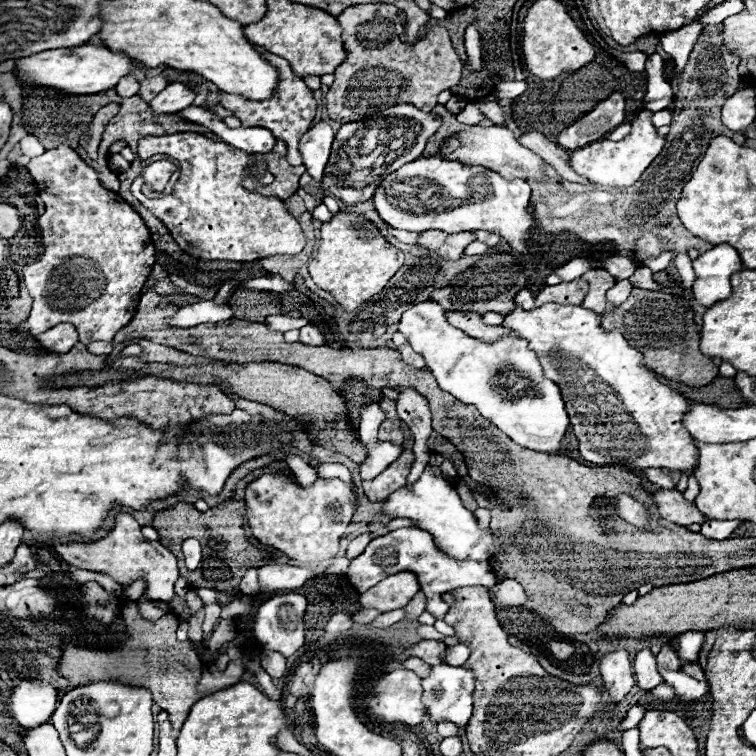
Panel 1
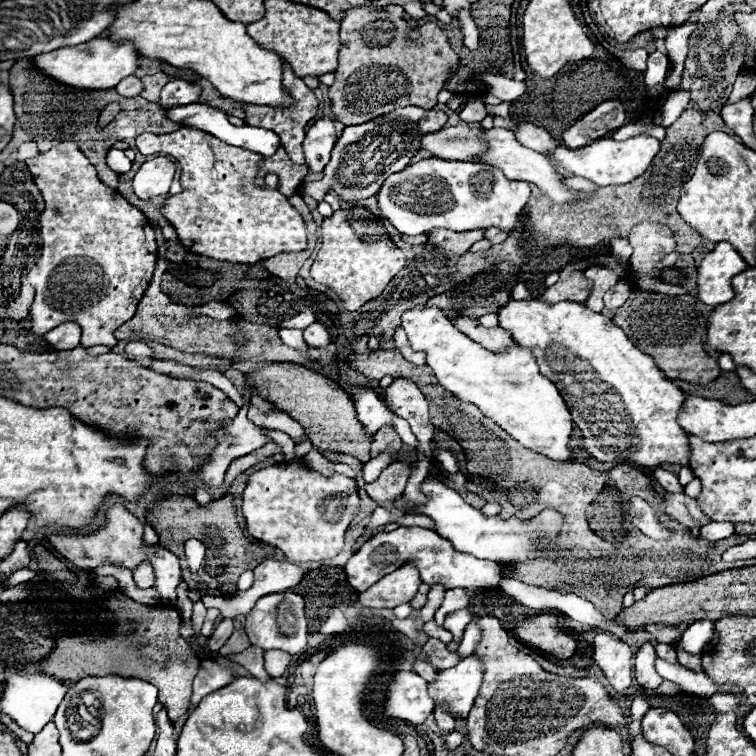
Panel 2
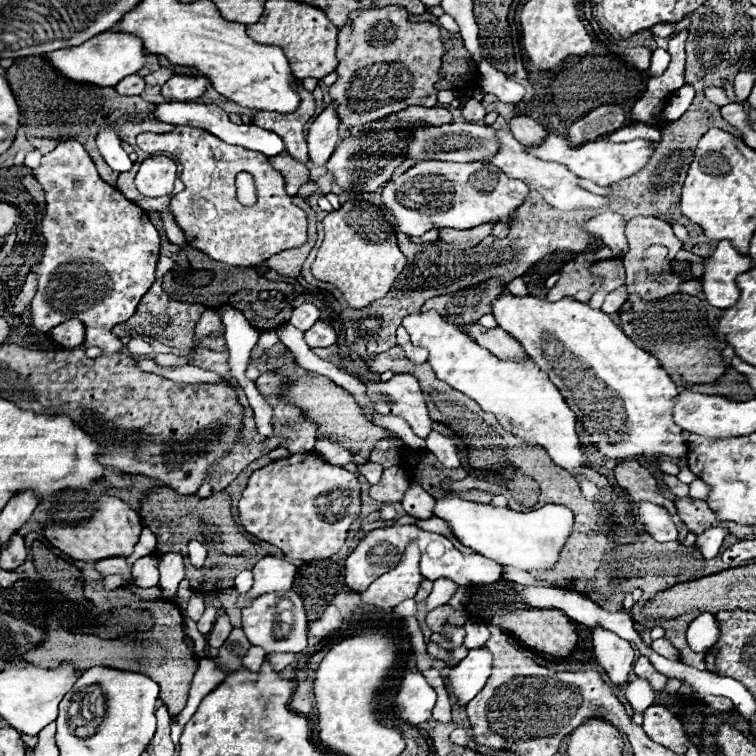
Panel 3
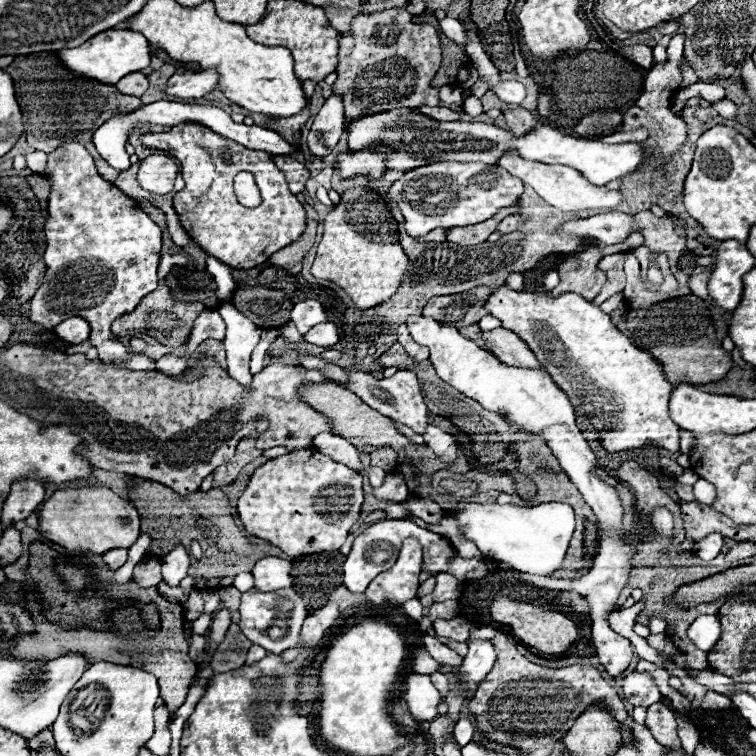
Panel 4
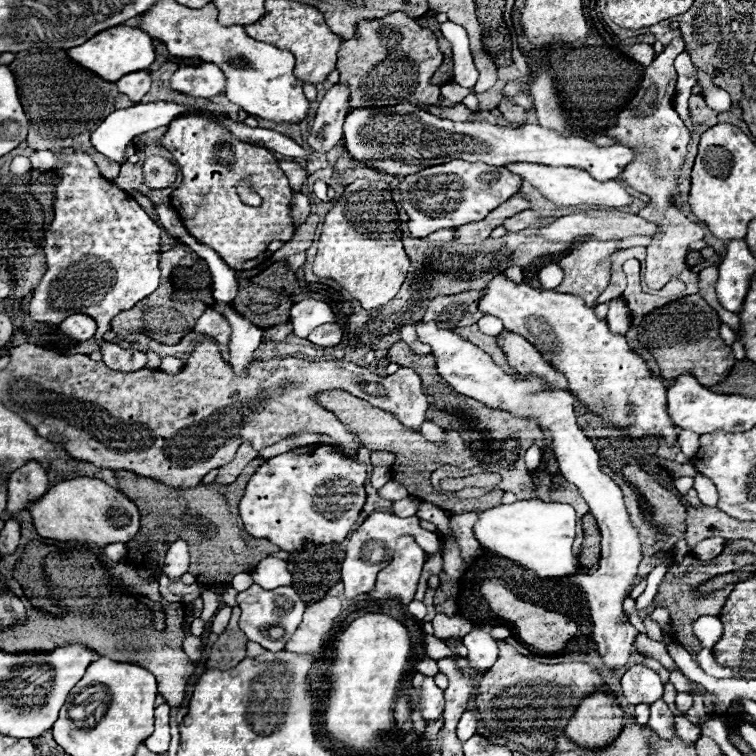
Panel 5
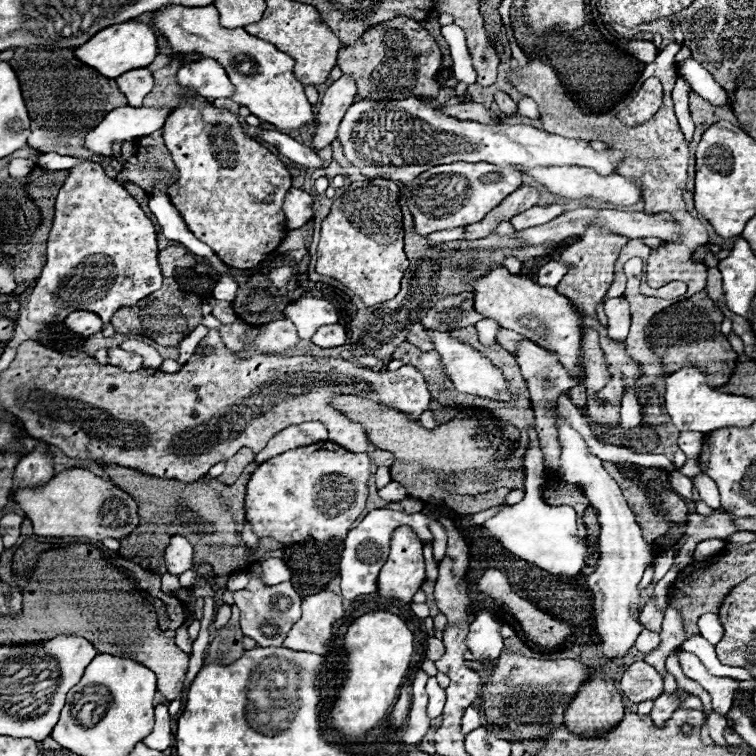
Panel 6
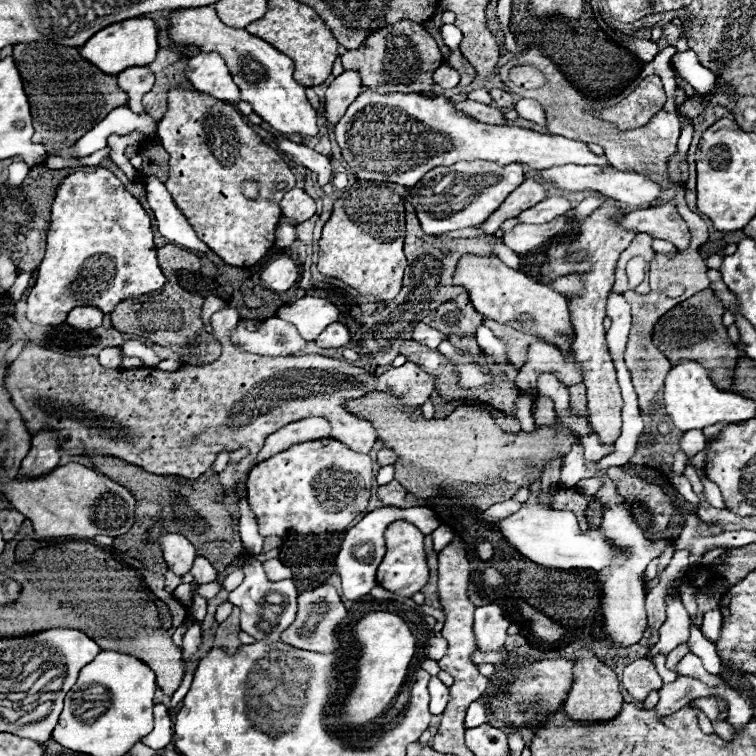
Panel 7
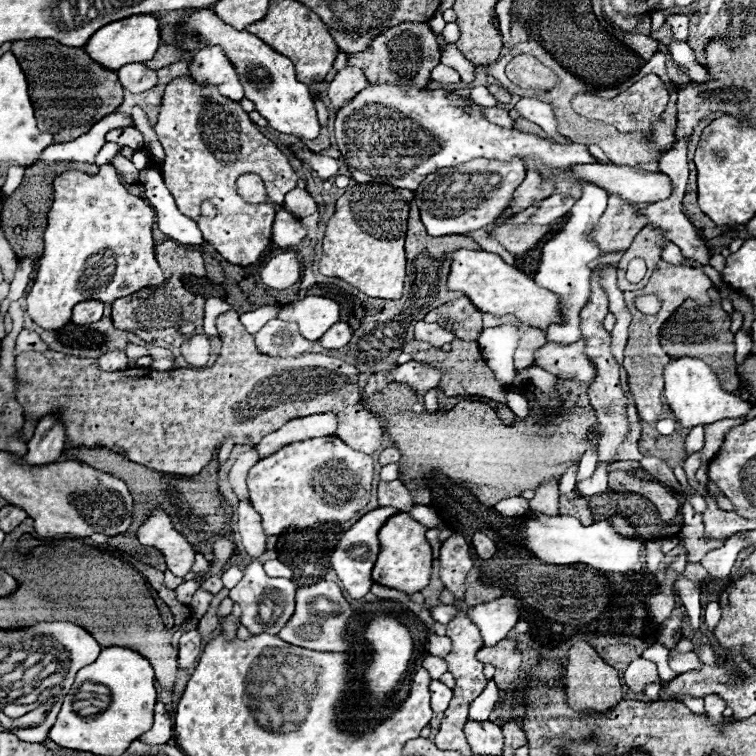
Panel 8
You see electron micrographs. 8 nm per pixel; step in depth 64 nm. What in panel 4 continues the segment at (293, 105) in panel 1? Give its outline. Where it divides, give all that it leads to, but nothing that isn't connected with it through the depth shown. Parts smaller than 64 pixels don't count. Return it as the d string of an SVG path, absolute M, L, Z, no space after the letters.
M310 100L306 102L304 112L300 112L300 116L288 116L288 120L280 120L280 116L270 116L266 122L266 128L272 128L274 132L278 132L280 136L284 136L284 140L290 140L292 148L296 148L296 152L304 150L304 144L298 142L298 132L300 128L308 122L310 118Z

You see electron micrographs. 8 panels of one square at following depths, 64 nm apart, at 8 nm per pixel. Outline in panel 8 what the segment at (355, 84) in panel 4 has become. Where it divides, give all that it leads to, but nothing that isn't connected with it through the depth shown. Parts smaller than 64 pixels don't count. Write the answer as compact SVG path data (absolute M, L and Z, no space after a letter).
M404 22L388 28L376 36L364 52L348 54L348 66L364 68L364 76L370 84L408 84L426 88L430 84L430 72L440 64L440 48L434 32L428 24Z

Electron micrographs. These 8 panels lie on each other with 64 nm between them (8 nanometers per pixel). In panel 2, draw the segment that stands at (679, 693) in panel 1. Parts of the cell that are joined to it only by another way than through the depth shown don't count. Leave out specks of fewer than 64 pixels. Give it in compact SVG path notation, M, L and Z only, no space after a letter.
M656 660L656 670L664 680L670 680L674 684L678 684L680 692L684 694L692 694L692 696L712 696L718 686L704 674L704 672L694 672L688 670L680 664L668 664L664 660Z

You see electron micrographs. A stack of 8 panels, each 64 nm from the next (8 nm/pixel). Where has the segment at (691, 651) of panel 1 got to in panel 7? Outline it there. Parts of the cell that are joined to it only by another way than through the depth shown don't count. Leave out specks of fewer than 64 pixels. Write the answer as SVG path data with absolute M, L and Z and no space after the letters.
M712 610L712 612L706 612L704 614L702 624L700 624L700 630L704 632L704 636L710 642L716 642L718 636L720 636L720 626L722 626L722 616L720 616L720 612Z

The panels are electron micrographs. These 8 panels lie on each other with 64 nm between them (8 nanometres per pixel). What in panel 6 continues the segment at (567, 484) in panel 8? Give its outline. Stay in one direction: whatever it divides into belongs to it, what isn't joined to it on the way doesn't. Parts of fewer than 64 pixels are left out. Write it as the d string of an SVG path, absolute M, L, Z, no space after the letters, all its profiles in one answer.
M552 402L552 416L556 420L558 428L558 442L562 448L560 454L560 470L562 480L576 484L582 488L584 496L590 500L590 504L598 512L600 520L600 564L596 572L592 572L586 578L586 586L592 592L594 598L594 618L596 618L596 632L602 642L602 654L608 660L624 658L626 652L634 646L638 634L644 630L640 622L632 616L632 608L638 610L642 604L642 598L638 594L638 582L650 564L654 560L652 552L648 550L648 544L642 538L640 526L634 522L634 514L630 506L626 504L620 486L612 480L612 476L602 468L602 460L596 458L588 446L586 440L558 414L558 402Z

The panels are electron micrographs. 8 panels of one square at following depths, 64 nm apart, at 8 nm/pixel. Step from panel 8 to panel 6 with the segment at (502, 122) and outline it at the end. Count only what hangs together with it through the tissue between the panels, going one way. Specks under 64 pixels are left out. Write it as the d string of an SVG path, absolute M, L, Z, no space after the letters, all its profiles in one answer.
M454 104L454 106L442 106L442 112L458 118L458 120L474 120L474 122L482 122L482 124L492 124L492 116L490 110L484 108L482 104Z

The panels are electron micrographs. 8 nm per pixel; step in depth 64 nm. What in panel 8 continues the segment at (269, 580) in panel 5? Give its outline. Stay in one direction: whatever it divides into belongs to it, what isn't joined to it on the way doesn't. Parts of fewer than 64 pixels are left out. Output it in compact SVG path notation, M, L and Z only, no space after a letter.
M268 560L268 562L264 562L264 570L272 578L292 578L292 570L286 564L282 564L280 560Z

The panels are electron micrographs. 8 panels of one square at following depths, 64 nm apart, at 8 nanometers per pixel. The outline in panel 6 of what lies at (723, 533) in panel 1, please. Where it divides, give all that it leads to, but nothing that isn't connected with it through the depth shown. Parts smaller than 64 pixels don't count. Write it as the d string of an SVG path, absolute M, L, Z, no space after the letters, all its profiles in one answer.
M720 538L702 540L702 542L696 546L696 550L694 550L694 558L696 558L696 560L704 560L704 558L708 558L708 556L718 554L722 548L724 548L724 540L720 540Z

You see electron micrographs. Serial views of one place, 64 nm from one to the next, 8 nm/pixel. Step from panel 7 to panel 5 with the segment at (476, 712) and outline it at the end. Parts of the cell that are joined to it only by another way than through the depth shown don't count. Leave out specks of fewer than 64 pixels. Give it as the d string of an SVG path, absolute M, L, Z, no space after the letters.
M466 710L466 712L462 714L462 718L460 718L460 722L458 722L456 734L458 734L458 738L464 742L464 740L472 738L476 732L478 732L478 720L476 720L476 714L470 712L470 710Z

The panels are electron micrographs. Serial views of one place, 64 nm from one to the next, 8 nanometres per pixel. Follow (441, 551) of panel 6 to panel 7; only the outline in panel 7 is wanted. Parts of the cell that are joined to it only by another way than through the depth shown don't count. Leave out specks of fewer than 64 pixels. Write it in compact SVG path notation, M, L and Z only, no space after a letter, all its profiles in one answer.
M445 524L440 526L432 532L433 549L436 553L439 553L447 544L449 544L453 538L454 532Z

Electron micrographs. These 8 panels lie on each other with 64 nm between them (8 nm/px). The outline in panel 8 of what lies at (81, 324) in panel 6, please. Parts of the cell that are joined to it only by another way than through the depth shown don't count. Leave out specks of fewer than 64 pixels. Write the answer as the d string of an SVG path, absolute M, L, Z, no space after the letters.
M90 300L90 302L80 302L72 310L72 322L74 324L94 324L96 320L102 318L104 304Z

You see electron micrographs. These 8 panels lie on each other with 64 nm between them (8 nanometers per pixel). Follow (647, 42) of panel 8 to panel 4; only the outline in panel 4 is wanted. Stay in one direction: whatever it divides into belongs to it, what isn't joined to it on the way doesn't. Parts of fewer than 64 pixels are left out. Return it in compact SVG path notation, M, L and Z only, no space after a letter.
M630 46L630 48L626 48L624 56L642 68L652 66L652 48L648 48L648 46Z

